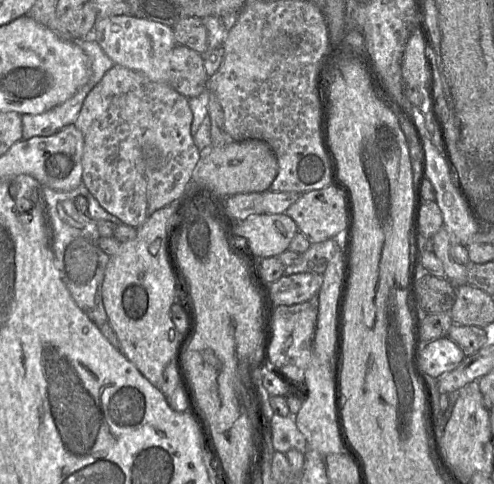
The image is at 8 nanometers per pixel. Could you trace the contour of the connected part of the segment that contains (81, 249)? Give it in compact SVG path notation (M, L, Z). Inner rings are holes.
M83 183L70 191L43 187L43 194L52 229L52 250L61 279L75 303L90 320L103 324L107 321L107 314L102 301L102 283L110 256L98 246L101 235L97 221L105 220L116 225L119 219L104 210ZM73 193L82 193L89 202L82 196L69 200Z

